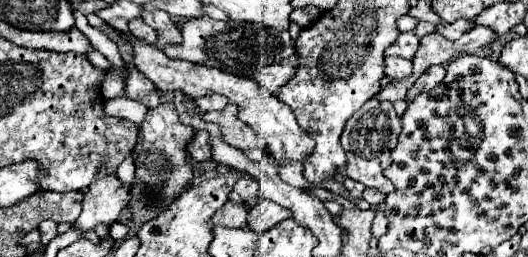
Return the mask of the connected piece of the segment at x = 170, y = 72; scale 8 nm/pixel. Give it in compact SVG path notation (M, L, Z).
M130 32L122 34L122 38L124 38L124 42L128 42L132 46L132 64L134 64L134 68L138 72L142 72L156 86L156 90L160 90L160 92L182 90L190 98L200 98L200 96L208 96L208 94L222 94L232 104L236 104L240 108L240 114L238 114L240 120L246 122L248 126L252 126L256 130L256 134L260 134L268 142L268 152L278 162L286 162L286 160L304 162L312 154L314 140L298 126L292 110L284 102L280 102L274 94L266 92L252 78L234 76L234 74L228 74L220 68L206 68L202 64L192 64L192 62L168 58L162 50L158 50L152 44L140 42Z

